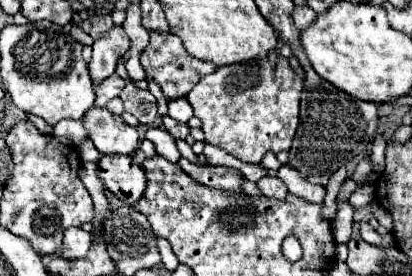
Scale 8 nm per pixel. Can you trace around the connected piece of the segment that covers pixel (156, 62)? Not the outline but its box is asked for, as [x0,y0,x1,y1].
[141,32,217,100]

